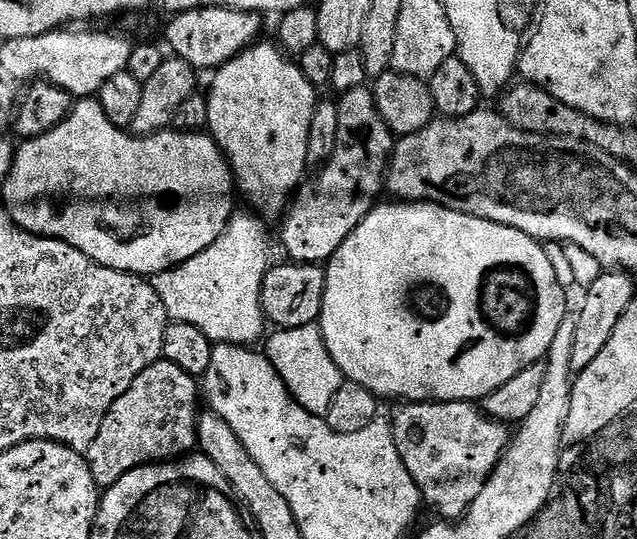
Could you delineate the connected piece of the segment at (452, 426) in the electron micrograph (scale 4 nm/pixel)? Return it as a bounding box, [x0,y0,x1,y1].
[390,400,510,519]

